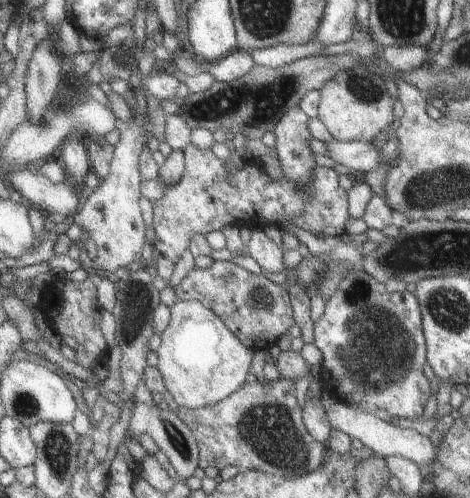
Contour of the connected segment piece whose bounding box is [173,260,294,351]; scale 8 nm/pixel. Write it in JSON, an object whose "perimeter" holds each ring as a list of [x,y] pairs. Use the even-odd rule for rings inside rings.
{"perimeter":[[[212,260],[207,268],[195,268],[173,287],[179,301],[196,300],[212,310],[249,350],[273,349],[282,334],[293,325],[293,306],[287,292],[261,273],[255,274],[235,265],[234,260]]]}

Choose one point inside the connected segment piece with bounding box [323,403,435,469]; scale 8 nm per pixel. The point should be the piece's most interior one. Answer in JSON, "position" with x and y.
{"position":[382,438]}

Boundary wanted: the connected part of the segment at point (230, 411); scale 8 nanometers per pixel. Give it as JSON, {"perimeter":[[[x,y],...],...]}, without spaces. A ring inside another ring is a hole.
{"perimeter":[[[249,379],[237,390],[201,408],[178,407],[175,416],[190,428],[198,447],[198,467],[222,469],[233,466],[238,472],[256,470],[283,478],[297,478],[315,470],[325,460],[325,442],[313,440],[302,423],[295,396],[295,380]]]}

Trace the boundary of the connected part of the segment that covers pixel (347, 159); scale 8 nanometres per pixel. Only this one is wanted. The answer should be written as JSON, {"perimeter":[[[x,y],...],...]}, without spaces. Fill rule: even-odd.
{"perimeter":[[[329,140],[324,142],[326,156],[357,172],[369,172],[379,166],[379,151],[370,142]]]}

